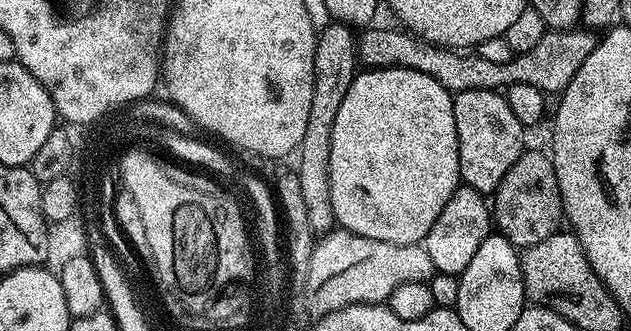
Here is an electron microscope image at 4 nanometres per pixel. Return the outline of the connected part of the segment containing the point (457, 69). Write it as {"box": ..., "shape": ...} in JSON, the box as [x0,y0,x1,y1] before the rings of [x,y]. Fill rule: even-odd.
{"box":[356,27,597,95],"shape":[[[368,27],[359,34],[356,42],[356,55],[361,66],[369,69],[393,69],[402,67],[410,71],[422,71],[422,75],[430,75],[434,83],[442,83],[449,93],[455,95],[462,91],[478,91],[479,89],[495,89],[503,91],[514,83],[530,83],[530,87],[538,87],[545,95],[559,95],[578,75],[578,67],[586,63],[590,51],[594,51],[597,34],[584,27],[575,29],[553,29],[546,31],[542,39],[538,39],[530,51],[515,54],[510,63],[495,64],[482,59],[477,51],[461,51],[447,49],[424,41],[416,34],[403,28],[376,29]],[[585,29],[585,30],[584,30]],[[364,33],[364,34],[363,34]]]}

